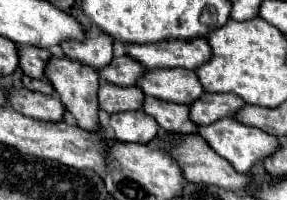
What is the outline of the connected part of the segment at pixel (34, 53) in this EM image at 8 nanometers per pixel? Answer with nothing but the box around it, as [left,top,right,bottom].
[19,46,51,78]

